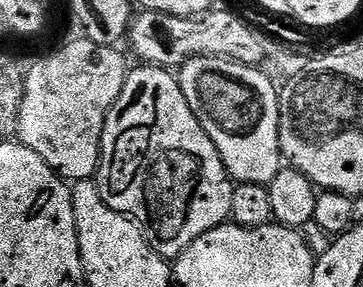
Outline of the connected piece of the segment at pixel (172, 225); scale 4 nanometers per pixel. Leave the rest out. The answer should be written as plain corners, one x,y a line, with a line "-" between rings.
154,64
142,68
129,72
114,107
108,112
100,140
98,184
109,207
143,226
161,257
175,259
194,239
229,220
233,182
218,155
218,147
214,147
194,111
190,111
179,80
167,68

